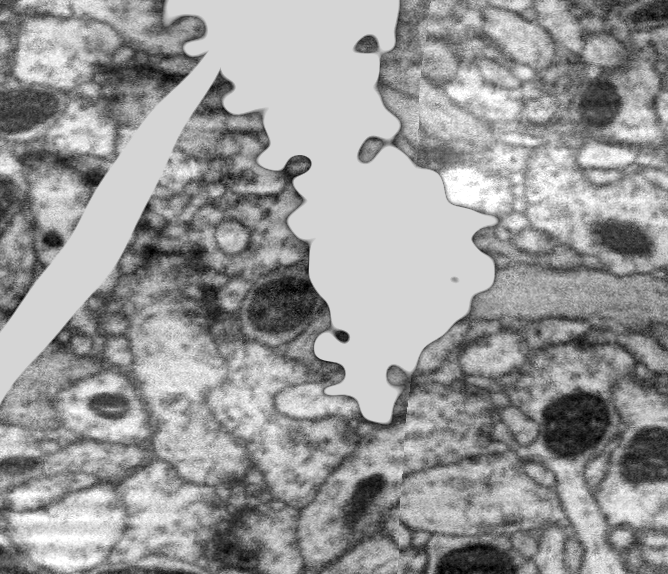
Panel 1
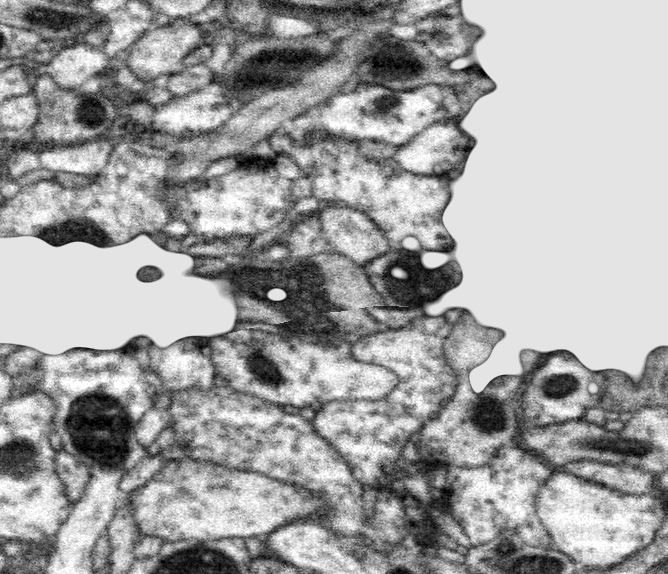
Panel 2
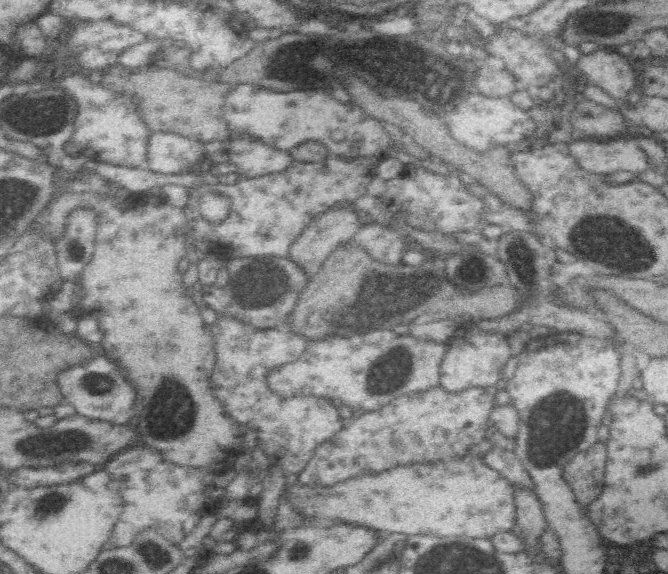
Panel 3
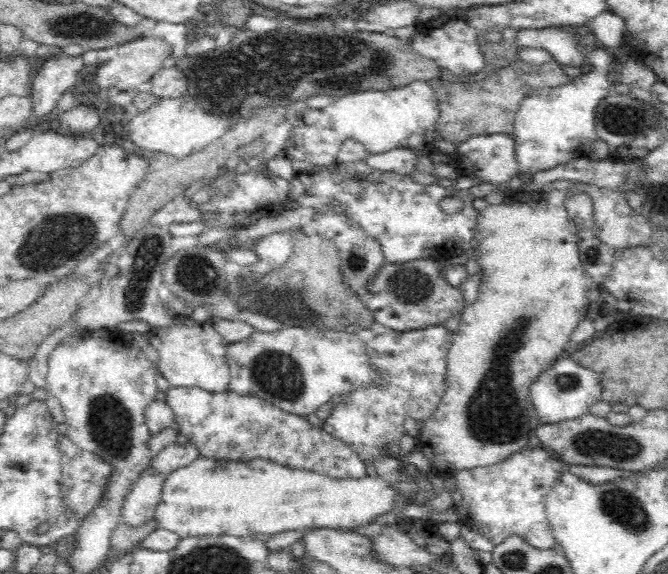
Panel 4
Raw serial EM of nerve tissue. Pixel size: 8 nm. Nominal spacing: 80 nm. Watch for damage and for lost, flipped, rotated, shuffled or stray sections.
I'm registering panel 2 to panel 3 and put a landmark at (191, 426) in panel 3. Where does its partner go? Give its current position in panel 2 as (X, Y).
(465, 428)

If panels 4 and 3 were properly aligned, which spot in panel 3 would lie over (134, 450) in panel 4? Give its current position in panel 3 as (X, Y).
(533, 450)

